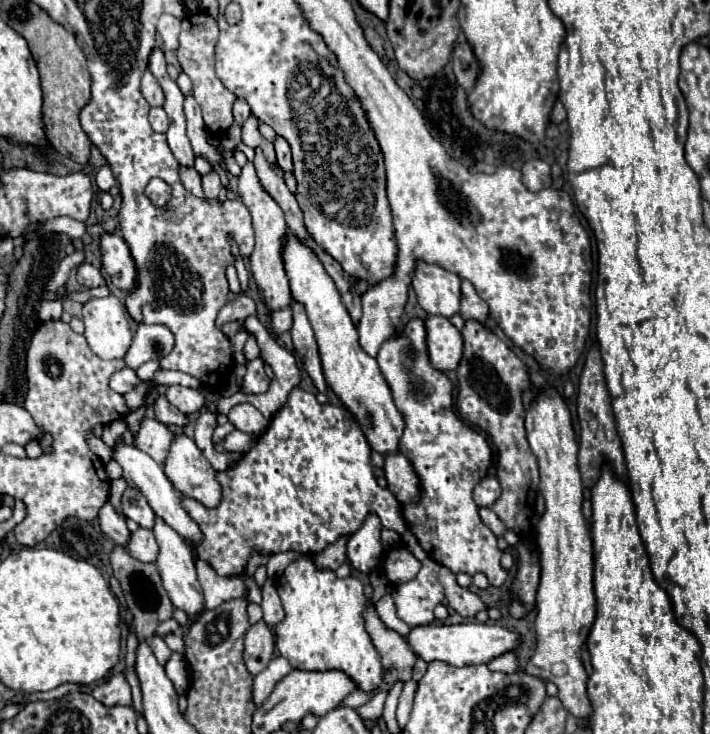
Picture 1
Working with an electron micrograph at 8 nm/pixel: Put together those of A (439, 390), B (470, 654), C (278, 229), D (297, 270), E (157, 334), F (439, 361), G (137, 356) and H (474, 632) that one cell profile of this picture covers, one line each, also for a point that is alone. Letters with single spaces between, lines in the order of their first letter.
A
B H
C
D
E G
F

